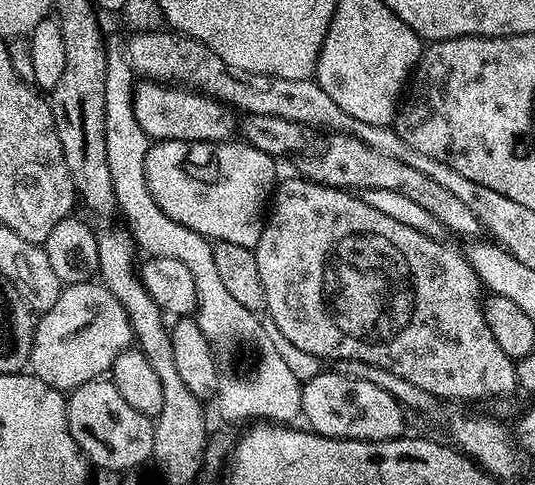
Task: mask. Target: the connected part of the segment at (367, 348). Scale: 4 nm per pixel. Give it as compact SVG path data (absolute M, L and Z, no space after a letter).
M295 178L296 180L281 179L274 189L274 195L270 201L270 211L267 213L264 221L264 229L262 230L262 238L258 238L256 247L256 261L258 262L258 274L262 274L262 290L266 294L266 302L264 307L267 315L272 315L272 320L276 323L276 328L297 348L300 352L305 352L308 356L321 356L324 360L333 360L339 362L342 360L357 360L358 362L366 362L370 366L378 366L382 370L390 370L390 374L398 374L402 378L406 378L406 382L414 382L414 386L422 386L422 390L426 390L430 394L434 394L441 401L444 400L488 400L491 396L508 396L512 391L517 391L518 383L516 379L516 363L508 357L506 350L502 350L502 346L498 346L497 339L490 332L490 326L486 326L486 318L484 317L484 306L482 303L482 283L474 270L474 266L470 266L467 255L463 251L460 252L452 244L443 244L443 239L435 236L427 236L418 230L412 230L410 226L402 226L402 222L397 222L395 218L390 218L387 214L381 214L380 211L374 210L374 206L366 206L366 202L359 195L353 194L351 191L343 188L331 188L325 184L316 184L313 180L303 178Z

